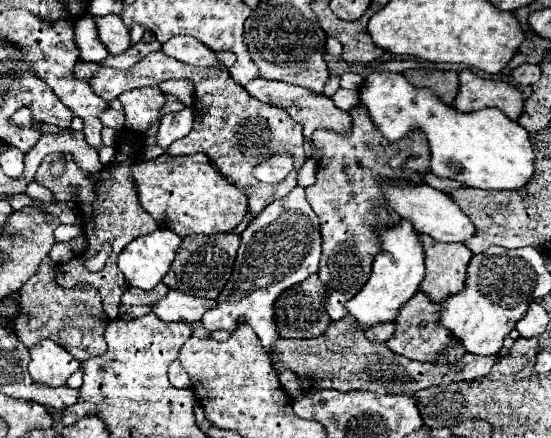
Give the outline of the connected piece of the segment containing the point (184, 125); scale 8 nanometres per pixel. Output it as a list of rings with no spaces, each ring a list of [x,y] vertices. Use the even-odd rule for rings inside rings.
[[[185,108],[181,112],[169,112],[161,118],[159,130],[155,136],[145,136],[143,146],[161,146],[167,148],[171,142],[187,136],[193,128],[193,110]]]

